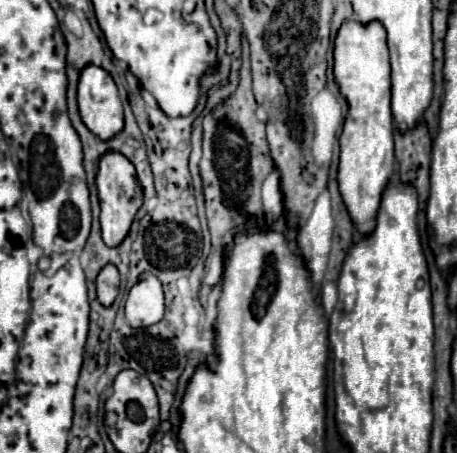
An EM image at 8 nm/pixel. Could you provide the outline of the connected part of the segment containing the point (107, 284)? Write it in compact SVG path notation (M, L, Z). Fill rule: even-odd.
M108 264L104 266L104 270L100 272L98 280L96 280L96 286L98 286L98 300L104 304L104 306L110 306L118 294L118 284L120 284L120 276L118 276L118 270L116 266Z

